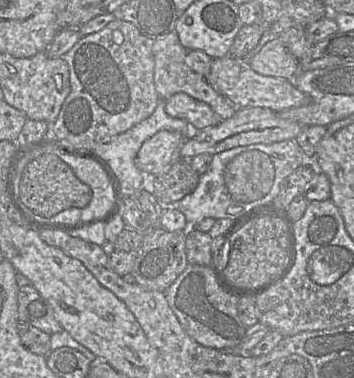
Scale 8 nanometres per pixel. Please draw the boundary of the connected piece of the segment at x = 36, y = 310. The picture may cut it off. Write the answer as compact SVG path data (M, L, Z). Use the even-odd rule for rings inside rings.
M32 286L19 287L18 319L52 335L64 329L54 316L54 312L46 300Z

